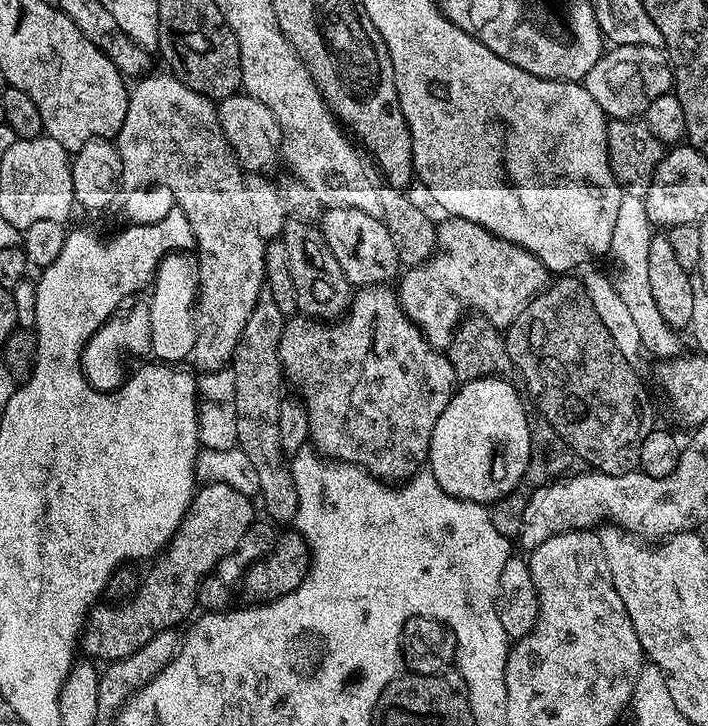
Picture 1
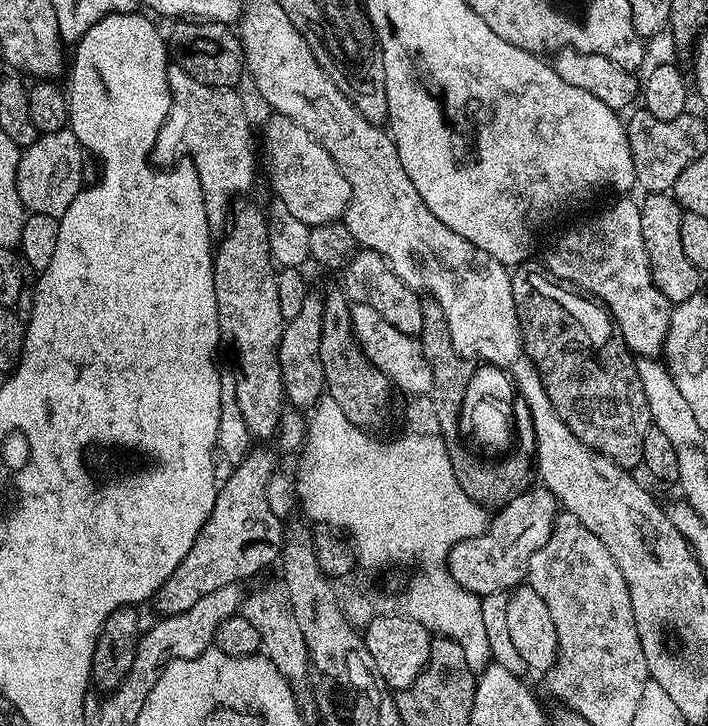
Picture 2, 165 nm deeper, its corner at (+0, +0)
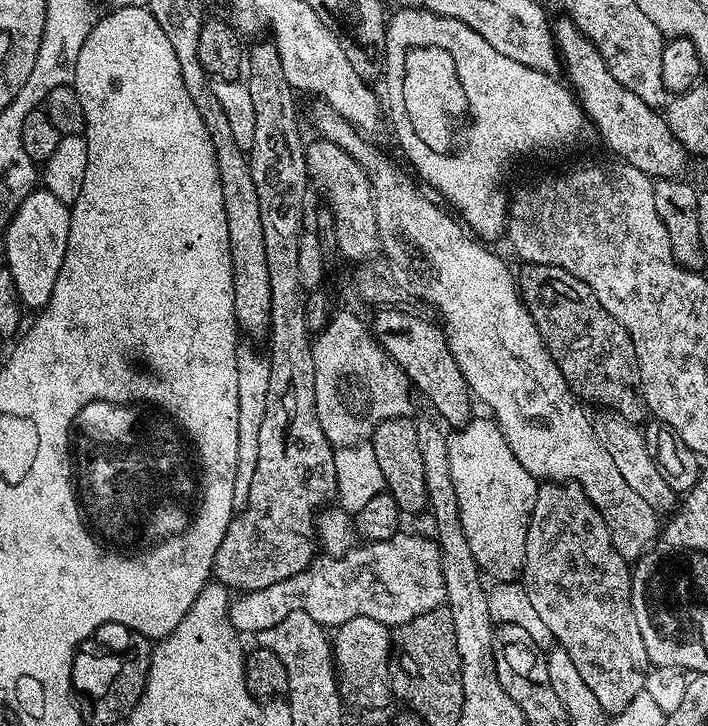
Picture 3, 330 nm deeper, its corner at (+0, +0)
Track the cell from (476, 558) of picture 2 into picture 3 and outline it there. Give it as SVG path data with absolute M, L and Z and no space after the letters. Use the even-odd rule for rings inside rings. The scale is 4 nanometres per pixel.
M397 534L389 540L373 540L361 543L349 549L341 557L320 554L298 574L290 578L282 578L282 582L274 582L274 586L266 586L257 592L246 592L237 595L232 604L230 623L237 633L252 632L259 634L262 630L270 630L270 626L278 626L282 618L291 612L305 612L314 618L314 622L325 626L339 626L350 622L350 618L374 618L374 622L382 622L389 626L399 626L410 622L410 618L418 618L418 614L426 614L426 610L434 610L445 603L444 598L444 566L440 561L440 545L435 539L424 536L404 536Z

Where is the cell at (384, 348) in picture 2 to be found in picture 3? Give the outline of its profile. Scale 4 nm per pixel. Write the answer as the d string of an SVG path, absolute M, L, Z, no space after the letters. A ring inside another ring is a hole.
M335 313L329 319L312 341L312 357L318 426L336 448L367 441L384 420L411 413L413 393L408 376L384 353L369 325L354 313Z

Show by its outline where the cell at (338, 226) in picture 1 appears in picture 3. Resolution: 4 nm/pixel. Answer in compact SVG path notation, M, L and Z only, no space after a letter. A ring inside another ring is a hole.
M384 306L377 312L380 313L373 320L370 320L370 331L376 337L384 353L406 373L411 387L417 393L420 391L432 403L433 410L446 423L452 424L451 426L463 426L473 419L472 404L474 405L474 397L468 390L468 383L462 374L462 370L458 370L458 362L454 362L454 354L450 354L450 346L448 339L444 337L443 327L439 323L431 324L430 321L423 320L422 317L415 316L412 312L407 312L404 306Z

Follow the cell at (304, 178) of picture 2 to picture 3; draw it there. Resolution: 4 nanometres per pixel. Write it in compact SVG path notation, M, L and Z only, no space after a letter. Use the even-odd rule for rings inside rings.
M316 138L306 148L308 158L308 174L313 185L324 191L327 207L331 208L336 223L336 246L341 257L359 262L375 257L380 248L378 238L378 222L372 205L372 187L368 174L342 150L342 146L334 146L334 142Z

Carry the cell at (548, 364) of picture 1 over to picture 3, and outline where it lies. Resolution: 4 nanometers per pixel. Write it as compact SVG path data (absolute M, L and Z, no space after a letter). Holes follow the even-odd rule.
M524 264L521 269L518 272L520 298L573 392L589 405L596 404L592 406L636 418L642 412L642 397L638 391L640 371L628 328L618 323L614 314L598 302L594 290L574 278L574 274L553 264Z

